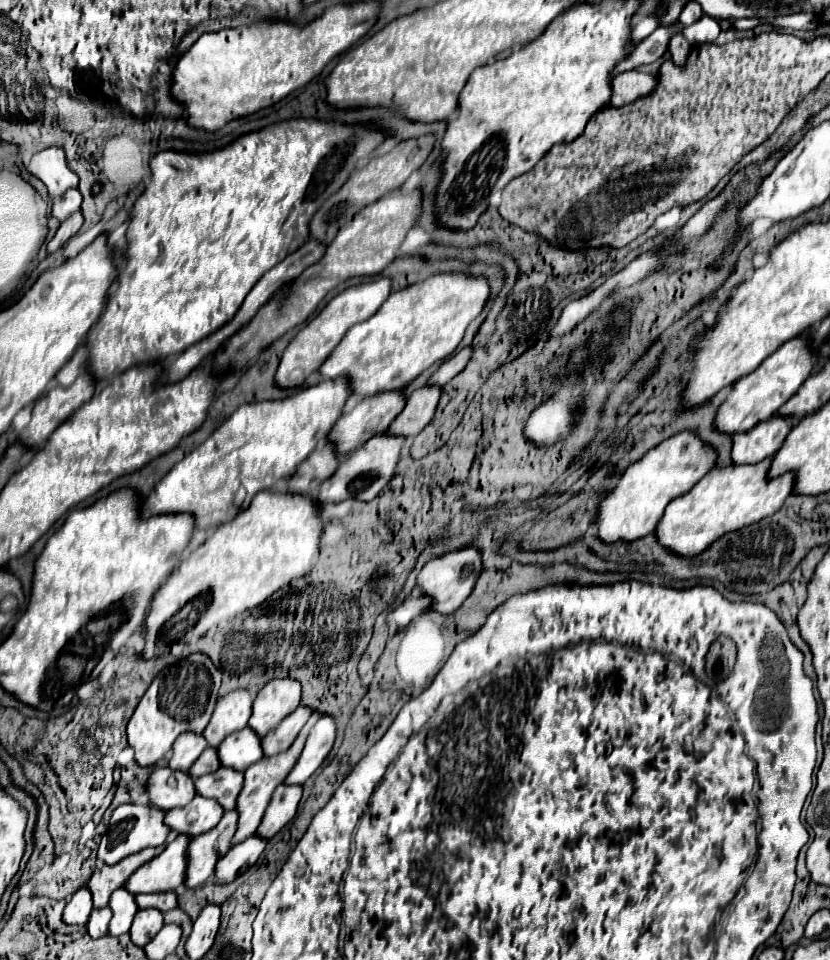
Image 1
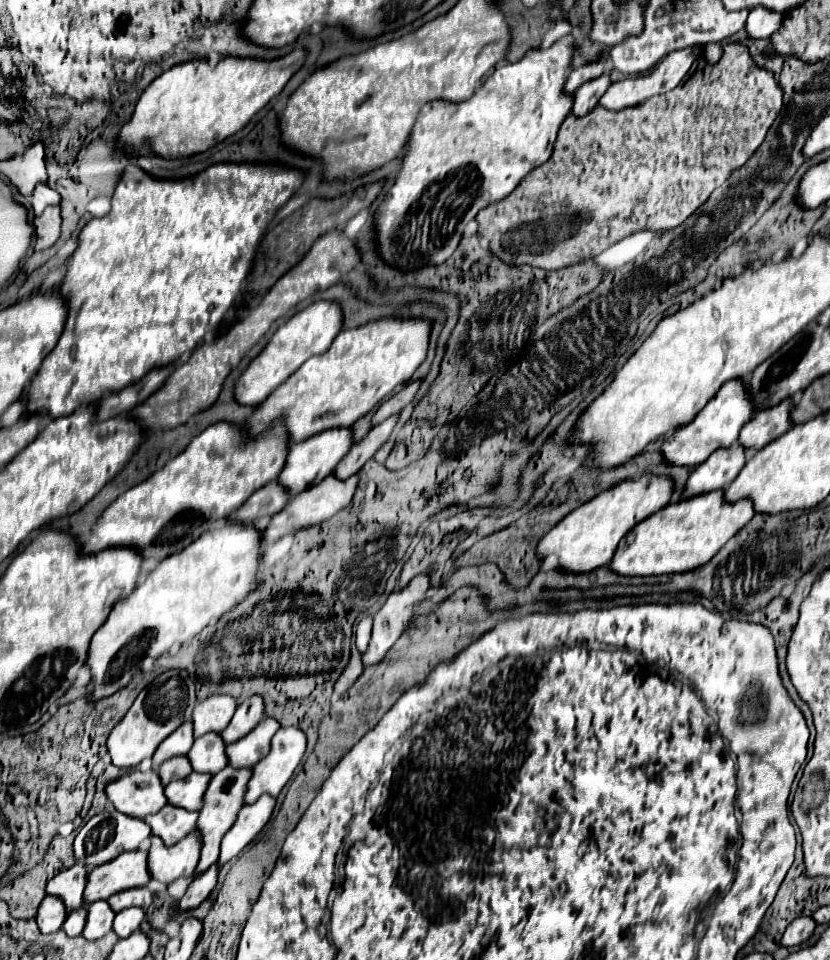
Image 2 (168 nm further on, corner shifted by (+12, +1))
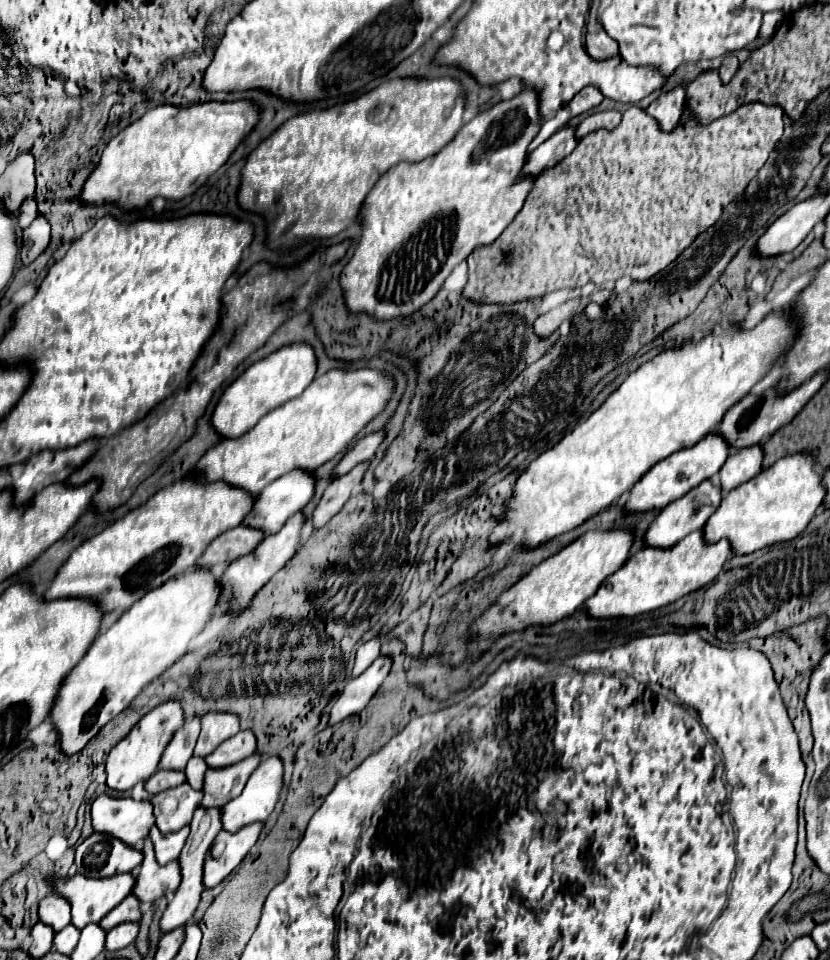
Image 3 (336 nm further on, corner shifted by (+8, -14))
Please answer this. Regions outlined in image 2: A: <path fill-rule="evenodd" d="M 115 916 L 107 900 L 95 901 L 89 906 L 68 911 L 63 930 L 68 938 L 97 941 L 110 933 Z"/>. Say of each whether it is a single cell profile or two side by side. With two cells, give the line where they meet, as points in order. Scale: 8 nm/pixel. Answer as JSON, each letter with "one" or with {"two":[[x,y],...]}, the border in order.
{"A":{"two":[[86,906],[86,921],[83,925],[81,936]]}}

